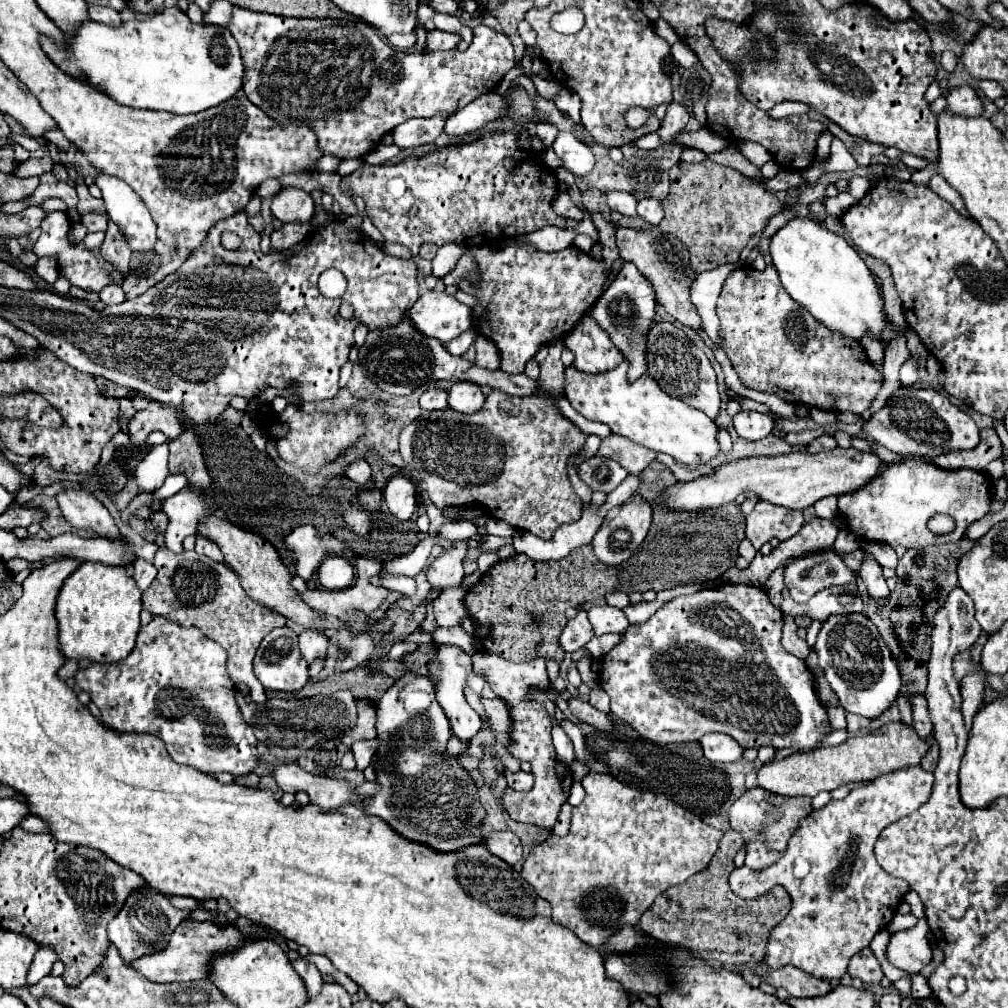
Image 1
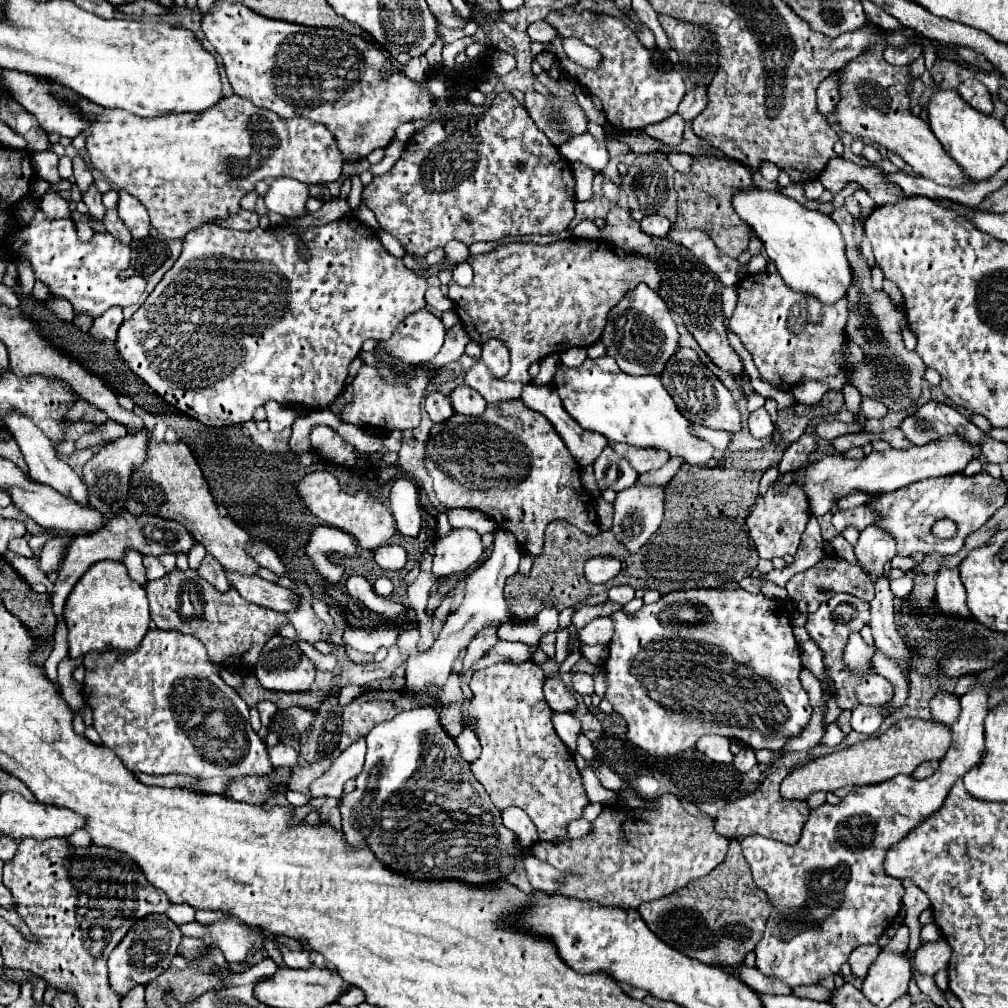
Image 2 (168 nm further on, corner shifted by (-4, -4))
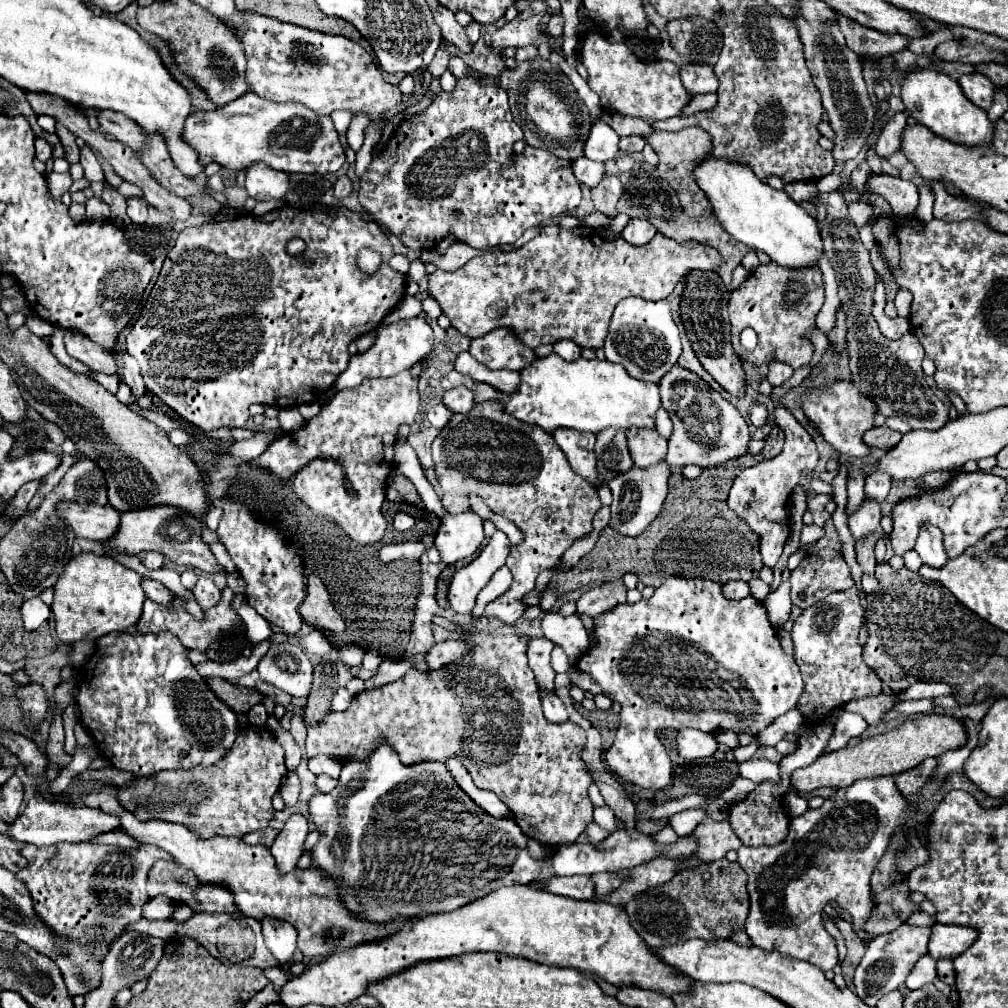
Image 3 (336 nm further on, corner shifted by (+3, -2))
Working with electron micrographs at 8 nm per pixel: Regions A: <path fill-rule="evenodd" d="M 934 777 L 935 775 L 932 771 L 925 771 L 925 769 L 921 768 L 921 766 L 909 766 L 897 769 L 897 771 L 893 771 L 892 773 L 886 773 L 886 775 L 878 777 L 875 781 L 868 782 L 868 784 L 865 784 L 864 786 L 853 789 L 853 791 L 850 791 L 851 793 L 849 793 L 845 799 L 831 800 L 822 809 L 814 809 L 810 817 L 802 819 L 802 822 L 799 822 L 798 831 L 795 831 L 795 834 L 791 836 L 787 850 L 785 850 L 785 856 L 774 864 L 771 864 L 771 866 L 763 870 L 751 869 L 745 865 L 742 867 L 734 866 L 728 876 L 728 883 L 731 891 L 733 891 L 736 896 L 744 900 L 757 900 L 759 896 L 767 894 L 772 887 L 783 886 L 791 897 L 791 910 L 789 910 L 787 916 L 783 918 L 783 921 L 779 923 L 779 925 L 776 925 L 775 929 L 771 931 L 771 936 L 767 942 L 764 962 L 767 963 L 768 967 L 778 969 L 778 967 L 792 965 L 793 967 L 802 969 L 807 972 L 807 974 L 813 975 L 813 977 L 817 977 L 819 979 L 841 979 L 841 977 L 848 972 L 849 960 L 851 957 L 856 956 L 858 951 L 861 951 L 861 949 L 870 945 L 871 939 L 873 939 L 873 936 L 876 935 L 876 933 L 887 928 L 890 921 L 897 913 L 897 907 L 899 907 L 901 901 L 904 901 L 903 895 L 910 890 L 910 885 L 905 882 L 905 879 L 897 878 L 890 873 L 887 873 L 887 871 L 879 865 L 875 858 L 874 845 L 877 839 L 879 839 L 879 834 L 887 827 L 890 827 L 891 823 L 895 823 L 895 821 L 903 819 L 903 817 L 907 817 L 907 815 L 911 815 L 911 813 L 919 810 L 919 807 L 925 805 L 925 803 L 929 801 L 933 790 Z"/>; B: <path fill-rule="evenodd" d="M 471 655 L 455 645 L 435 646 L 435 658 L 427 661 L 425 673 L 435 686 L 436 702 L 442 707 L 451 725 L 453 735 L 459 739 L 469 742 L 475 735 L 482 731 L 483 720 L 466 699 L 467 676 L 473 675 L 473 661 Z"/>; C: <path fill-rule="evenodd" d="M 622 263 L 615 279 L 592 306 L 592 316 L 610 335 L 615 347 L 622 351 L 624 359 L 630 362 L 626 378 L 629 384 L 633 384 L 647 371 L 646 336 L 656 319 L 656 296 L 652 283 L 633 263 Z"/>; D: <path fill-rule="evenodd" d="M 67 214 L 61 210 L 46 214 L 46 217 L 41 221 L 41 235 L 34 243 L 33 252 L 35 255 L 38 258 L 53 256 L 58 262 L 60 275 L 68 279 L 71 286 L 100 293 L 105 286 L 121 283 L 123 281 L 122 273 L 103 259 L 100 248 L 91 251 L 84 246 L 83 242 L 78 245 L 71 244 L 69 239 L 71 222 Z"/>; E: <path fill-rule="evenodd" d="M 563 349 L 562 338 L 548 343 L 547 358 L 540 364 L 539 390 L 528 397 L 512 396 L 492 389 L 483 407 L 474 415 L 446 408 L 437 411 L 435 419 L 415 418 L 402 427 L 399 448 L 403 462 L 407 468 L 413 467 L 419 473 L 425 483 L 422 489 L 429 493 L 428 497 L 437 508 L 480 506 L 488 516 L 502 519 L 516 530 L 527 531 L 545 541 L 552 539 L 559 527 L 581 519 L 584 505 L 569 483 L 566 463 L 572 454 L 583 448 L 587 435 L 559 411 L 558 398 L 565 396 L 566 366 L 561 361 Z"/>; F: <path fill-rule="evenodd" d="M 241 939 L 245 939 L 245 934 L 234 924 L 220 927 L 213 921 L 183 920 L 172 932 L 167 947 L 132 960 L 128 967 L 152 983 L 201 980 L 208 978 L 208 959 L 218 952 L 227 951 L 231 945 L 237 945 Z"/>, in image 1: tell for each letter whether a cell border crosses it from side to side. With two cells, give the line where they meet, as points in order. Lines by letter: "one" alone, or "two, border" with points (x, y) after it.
A: one
B: one
C: one
D: one
E: one
F: one

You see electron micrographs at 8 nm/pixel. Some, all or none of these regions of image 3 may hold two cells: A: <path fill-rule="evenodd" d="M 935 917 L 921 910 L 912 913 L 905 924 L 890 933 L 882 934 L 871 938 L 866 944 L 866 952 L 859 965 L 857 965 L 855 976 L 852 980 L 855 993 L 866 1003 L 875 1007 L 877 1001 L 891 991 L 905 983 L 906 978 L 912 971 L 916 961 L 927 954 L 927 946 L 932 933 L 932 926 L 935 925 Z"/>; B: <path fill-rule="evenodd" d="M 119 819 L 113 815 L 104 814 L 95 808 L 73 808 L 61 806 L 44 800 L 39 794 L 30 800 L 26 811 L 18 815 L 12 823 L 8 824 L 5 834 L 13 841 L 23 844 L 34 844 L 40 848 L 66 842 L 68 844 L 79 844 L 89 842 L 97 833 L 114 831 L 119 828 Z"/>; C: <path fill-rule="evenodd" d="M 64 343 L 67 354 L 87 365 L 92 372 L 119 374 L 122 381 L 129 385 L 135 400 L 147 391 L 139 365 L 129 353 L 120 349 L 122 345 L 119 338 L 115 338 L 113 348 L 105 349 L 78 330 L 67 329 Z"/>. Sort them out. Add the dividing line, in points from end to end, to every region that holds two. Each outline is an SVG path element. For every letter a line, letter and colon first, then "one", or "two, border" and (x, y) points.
A: two, border (904, 924), (908, 926), (929, 926), (931, 928)
B: one
C: two, border (104, 350), (112, 355), (118, 365), (119, 373)

